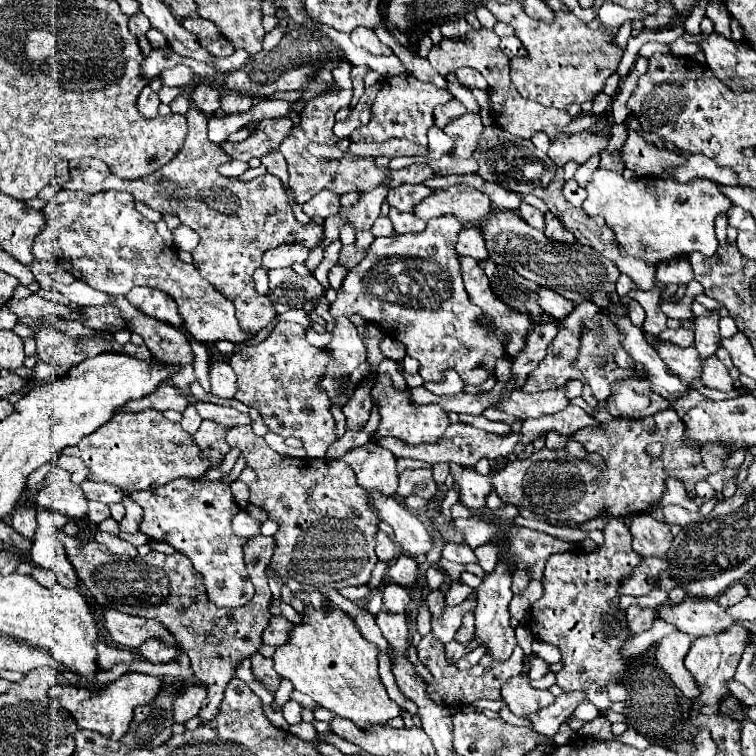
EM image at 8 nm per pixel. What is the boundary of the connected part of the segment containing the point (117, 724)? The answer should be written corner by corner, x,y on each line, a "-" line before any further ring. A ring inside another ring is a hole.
127,672
115,682
109,682
101,690
89,690
83,686
53,686
49,690
49,696
57,700
65,710
69,710
77,722
79,728
85,730
97,730
103,736
111,740
119,740
133,718
133,710
145,702
151,702
157,696
157,690
161,690
161,678
159,676
149,676
143,672

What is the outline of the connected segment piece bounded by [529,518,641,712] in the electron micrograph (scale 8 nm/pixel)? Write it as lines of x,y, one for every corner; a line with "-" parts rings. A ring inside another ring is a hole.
605,518
605,530
603,530
605,542
593,550
569,550
569,552
559,552
551,554
545,566
545,576
543,576
543,596
533,604
533,620
529,620
529,628
535,638
555,644
561,654
565,668
555,674
557,684
565,692
573,690
587,690
589,702
593,702
601,712
611,706
611,700
607,698
605,684
607,682
617,682
621,680
623,672
627,670
629,660
619,656
621,646
627,642
627,622
623,612
619,612
619,582
625,578
639,562
641,556
633,552
631,548
631,534
623,522
623,518

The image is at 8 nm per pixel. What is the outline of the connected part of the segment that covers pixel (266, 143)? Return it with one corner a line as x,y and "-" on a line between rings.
289,118
279,120
261,120
253,134
243,142
221,142
221,146
235,158
235,160
251,160
251,158
263,158
265,154
277,152
279,144
289,136

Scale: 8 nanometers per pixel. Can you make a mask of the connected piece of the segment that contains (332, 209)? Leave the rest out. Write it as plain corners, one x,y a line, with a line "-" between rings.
321,190
319,194
315,194
311,200
307,200
303,204
303,212
307,216
321,216
327,218
331,214
337,214
341,210
341,196
333,194
331,190

